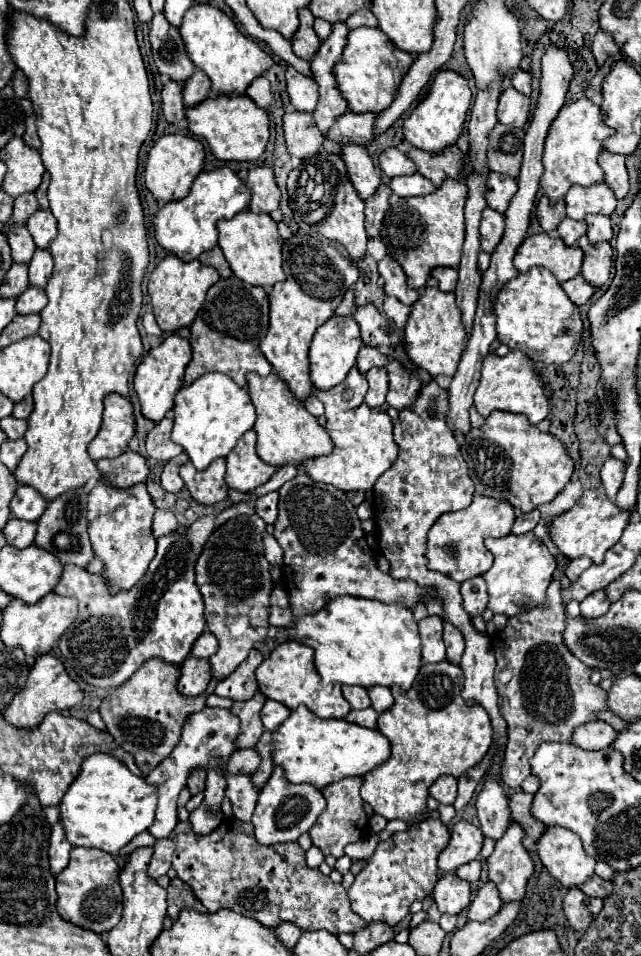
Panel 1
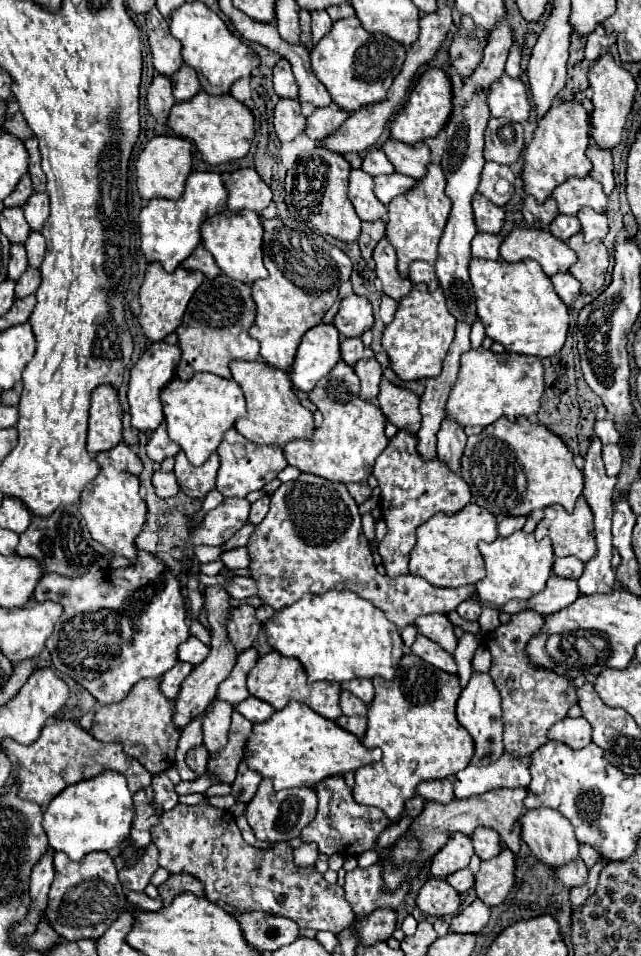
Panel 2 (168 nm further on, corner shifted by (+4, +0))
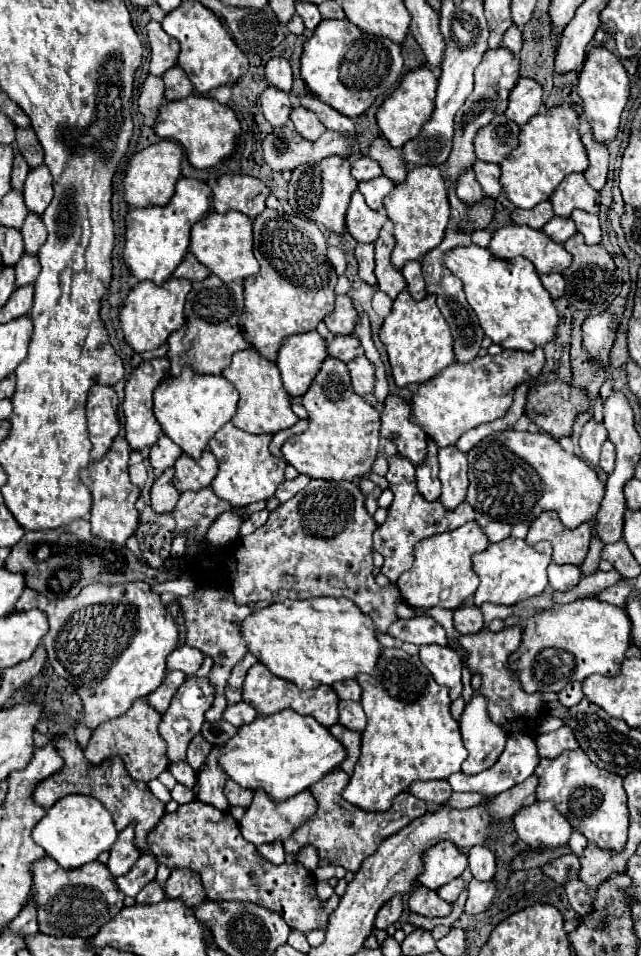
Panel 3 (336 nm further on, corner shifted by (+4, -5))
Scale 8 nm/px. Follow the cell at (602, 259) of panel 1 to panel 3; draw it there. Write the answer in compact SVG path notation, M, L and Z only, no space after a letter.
M574 234L564 242L564 248L574 256L572 264L562 272L566 280L566 300L584 312L602 312L616 298L616 264L602 244L584 244L582 234Z

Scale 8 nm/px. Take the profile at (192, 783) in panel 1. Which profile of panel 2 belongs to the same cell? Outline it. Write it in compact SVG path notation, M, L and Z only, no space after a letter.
M204 745L198 747L198 749L188 751L188 755L186 755L186 765L188 765L198 777L202 777L202 775L206 773L206 767L208 767L208 751L204 749Z

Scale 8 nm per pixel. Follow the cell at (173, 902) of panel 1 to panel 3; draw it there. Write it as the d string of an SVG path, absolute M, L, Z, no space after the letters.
M174 868L164 890L168 898L180 898L188 908L198 908L206 900L200 876L188 868Z

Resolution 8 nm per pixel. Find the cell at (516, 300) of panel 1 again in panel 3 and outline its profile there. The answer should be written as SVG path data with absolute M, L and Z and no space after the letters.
M474 244L448 250L444 254L444 266L452 274L460 276L466 300L476 312L482 330L494 344L502 348L532 352L536 346L546 346L554 338L560 318L552 298L564 296L566 286L560 274L540 274L538 278L536 268L526 258L502 260L496 258L488 248Z

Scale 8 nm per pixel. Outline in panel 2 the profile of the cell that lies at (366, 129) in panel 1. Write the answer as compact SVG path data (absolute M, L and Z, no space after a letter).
M334 105L316 109L310 117L308 117L308 129L306 135L310 139L318 139L324 141L326 137L330 137L332 133L336 133L336 129L340 129L340 125L344 125L344 121L350 117L350 113L344 113L342 109L334 109Z

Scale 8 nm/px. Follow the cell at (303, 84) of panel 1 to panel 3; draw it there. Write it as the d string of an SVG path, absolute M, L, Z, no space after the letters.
M280 56L270 58L266 62L266 80L284 92L290 92L292 90L292 70L290 70L288 60Z

